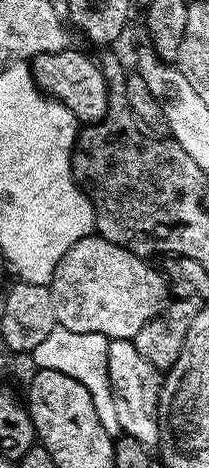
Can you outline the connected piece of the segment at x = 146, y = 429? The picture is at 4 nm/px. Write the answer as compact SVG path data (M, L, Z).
M132 340L109 342L109 358L107 359L109 382L115 403L115 421L121 424L120 432L126 437L134 437L139 443L147 447L160 446L163 425L157 412L157 399L162 374L151 363L143 359Z

